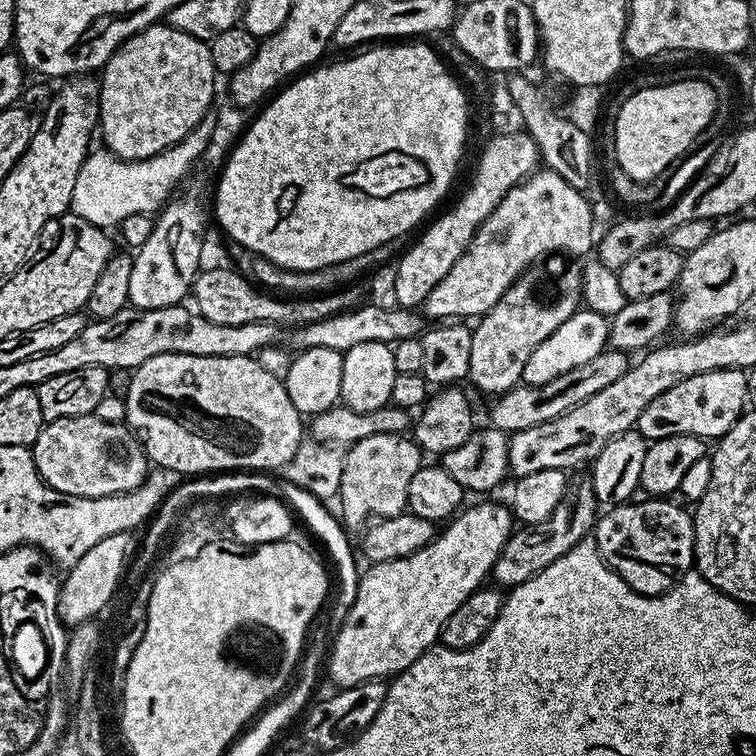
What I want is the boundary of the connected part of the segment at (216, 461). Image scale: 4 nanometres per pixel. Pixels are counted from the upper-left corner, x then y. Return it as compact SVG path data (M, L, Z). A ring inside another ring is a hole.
M158 354L131 373L126 402L126 421L135 432L149 461L173 474L217 474L225 470L283 469L306 436L301 412L290 402L279 375L267 372L252 356L195 356Z

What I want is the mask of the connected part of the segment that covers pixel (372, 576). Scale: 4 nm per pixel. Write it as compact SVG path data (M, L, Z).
M480 504L477 508L467 508L468 507L465 507L463 511L445 527L449 527L445 532L443 529L439 534L433 536L432 541L422 550L418 550L406 558L398 558L397 560L382 562L381 564L372 564L371 567L369 567L369 572L366 573L365 576L363 573L363 575L359 577L355 593L350 600L348 613L346 614L343 623L335 629L336 641L331 641L330 651L327 653L326 657L326 672L329 672L329 674L332 675L332 680L336 683L336 686L339 686L340 688L349 688L350 686L361 684L367 680L388 678L393 674L399 674L406 671L421 654L428 651L429 648L433 647L433 645L439 641L440 631L446 622L446 618L450 618L450 614L454 614L454 610L458 610L458 606L462 606L462 602L466 602L466 598L470 598L470 594L475 592L477 588L481 587L481 585L489 579L492 568L495 565L495 560L498 559L504 543L514 532L514 526L512 526L512 524L514 525L514 517L505 505L503 508L500 504Z

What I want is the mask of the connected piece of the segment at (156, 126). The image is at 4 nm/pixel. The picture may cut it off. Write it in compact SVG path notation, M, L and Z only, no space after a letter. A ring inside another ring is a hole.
M157 22L134 34L104 63L100 82L99 135L104 135L103 147L121 160L145 160L174 146L190 130L200 125L200 119L212 105L218 73L210 58L205 41L194 38L166 22Z

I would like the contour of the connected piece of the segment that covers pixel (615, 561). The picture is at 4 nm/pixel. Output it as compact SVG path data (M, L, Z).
M643 499L609 507L605 511L608 513L595 521L594 539L605 564L632 589L643 596L660 596L670 591L693 567L692 517L689 509L671 504L671 499Z

